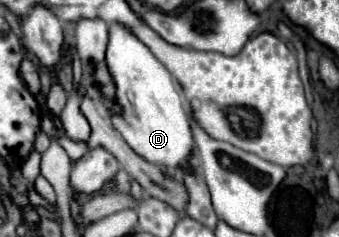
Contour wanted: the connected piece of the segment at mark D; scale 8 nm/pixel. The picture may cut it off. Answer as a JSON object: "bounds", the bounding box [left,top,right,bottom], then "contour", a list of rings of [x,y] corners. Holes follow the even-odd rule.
{"bounds":[106,23,194,169],"contour":[[[118,23],[110,25],[106,65],[116,83],[118,103],[122,105],[122,115],[110,115],[110,121],[122,133],[132,151],[148,163],[164,165],[168,169],[186,169],[190,155],[194,153],[194,139],[180,89],[170,71],[140,39],[130,33],[130,29]],[[128,93],[134,95],[132,101],[128,99]]]}

